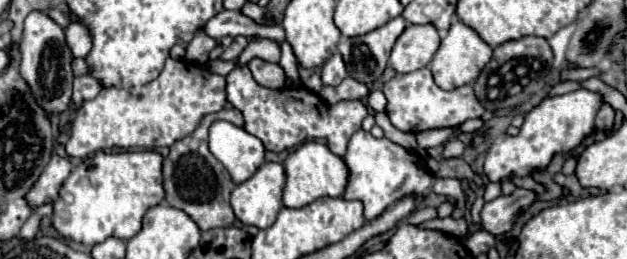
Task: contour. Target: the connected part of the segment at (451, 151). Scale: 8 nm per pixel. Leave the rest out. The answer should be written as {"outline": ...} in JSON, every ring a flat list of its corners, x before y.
{"outline":[[450,139,446,145,444,145,444,159,452,159,452,157,460,157,464,153,466,145,460,141,460,139]]}

